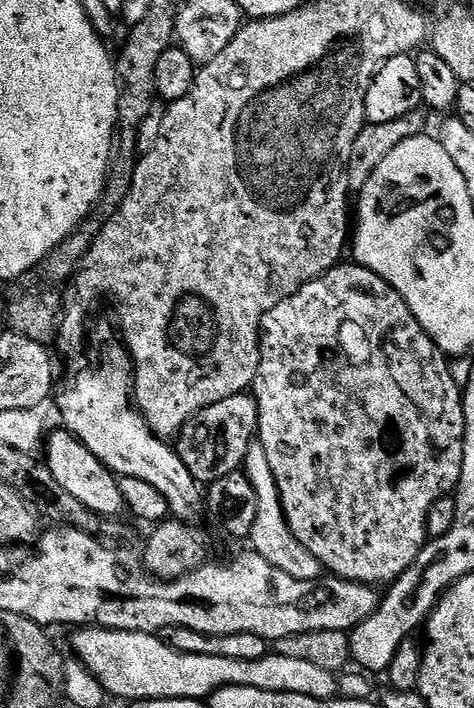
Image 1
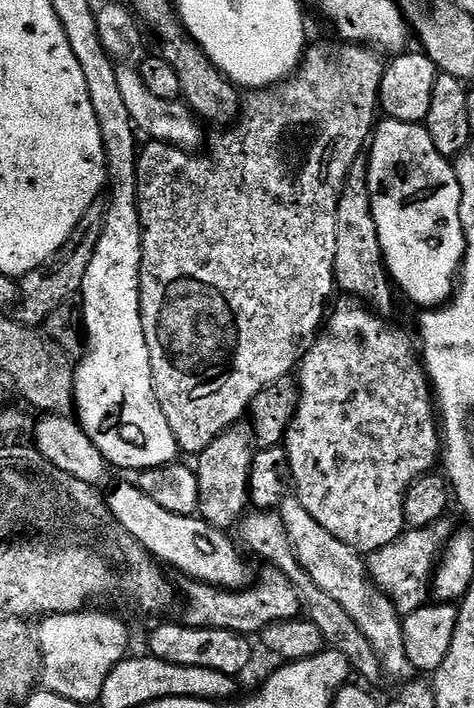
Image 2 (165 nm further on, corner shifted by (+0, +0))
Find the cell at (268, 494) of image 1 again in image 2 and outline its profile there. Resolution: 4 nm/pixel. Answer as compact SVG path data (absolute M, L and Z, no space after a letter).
M285 499L278 511L284 519L286 534L290 534L290 542L294 546L298 562L306 570L308 577L319 588L326 590L326 594L330 594L330 598L334 598L334 602L338 602L342 610L346 610L346 614L354 618L354 622L358 622L358 630L362 630L362 634L370 638L374 650L380 655L383 671L387 675L389 672L396 676L403 668L407 669L409 662L404 649L402 617L388 595L372 583L365 557L346 546L346 542L334 538L330 530L318 526L318 522L310 518L310 510L306 510L306 506L302 506L299 500Z

